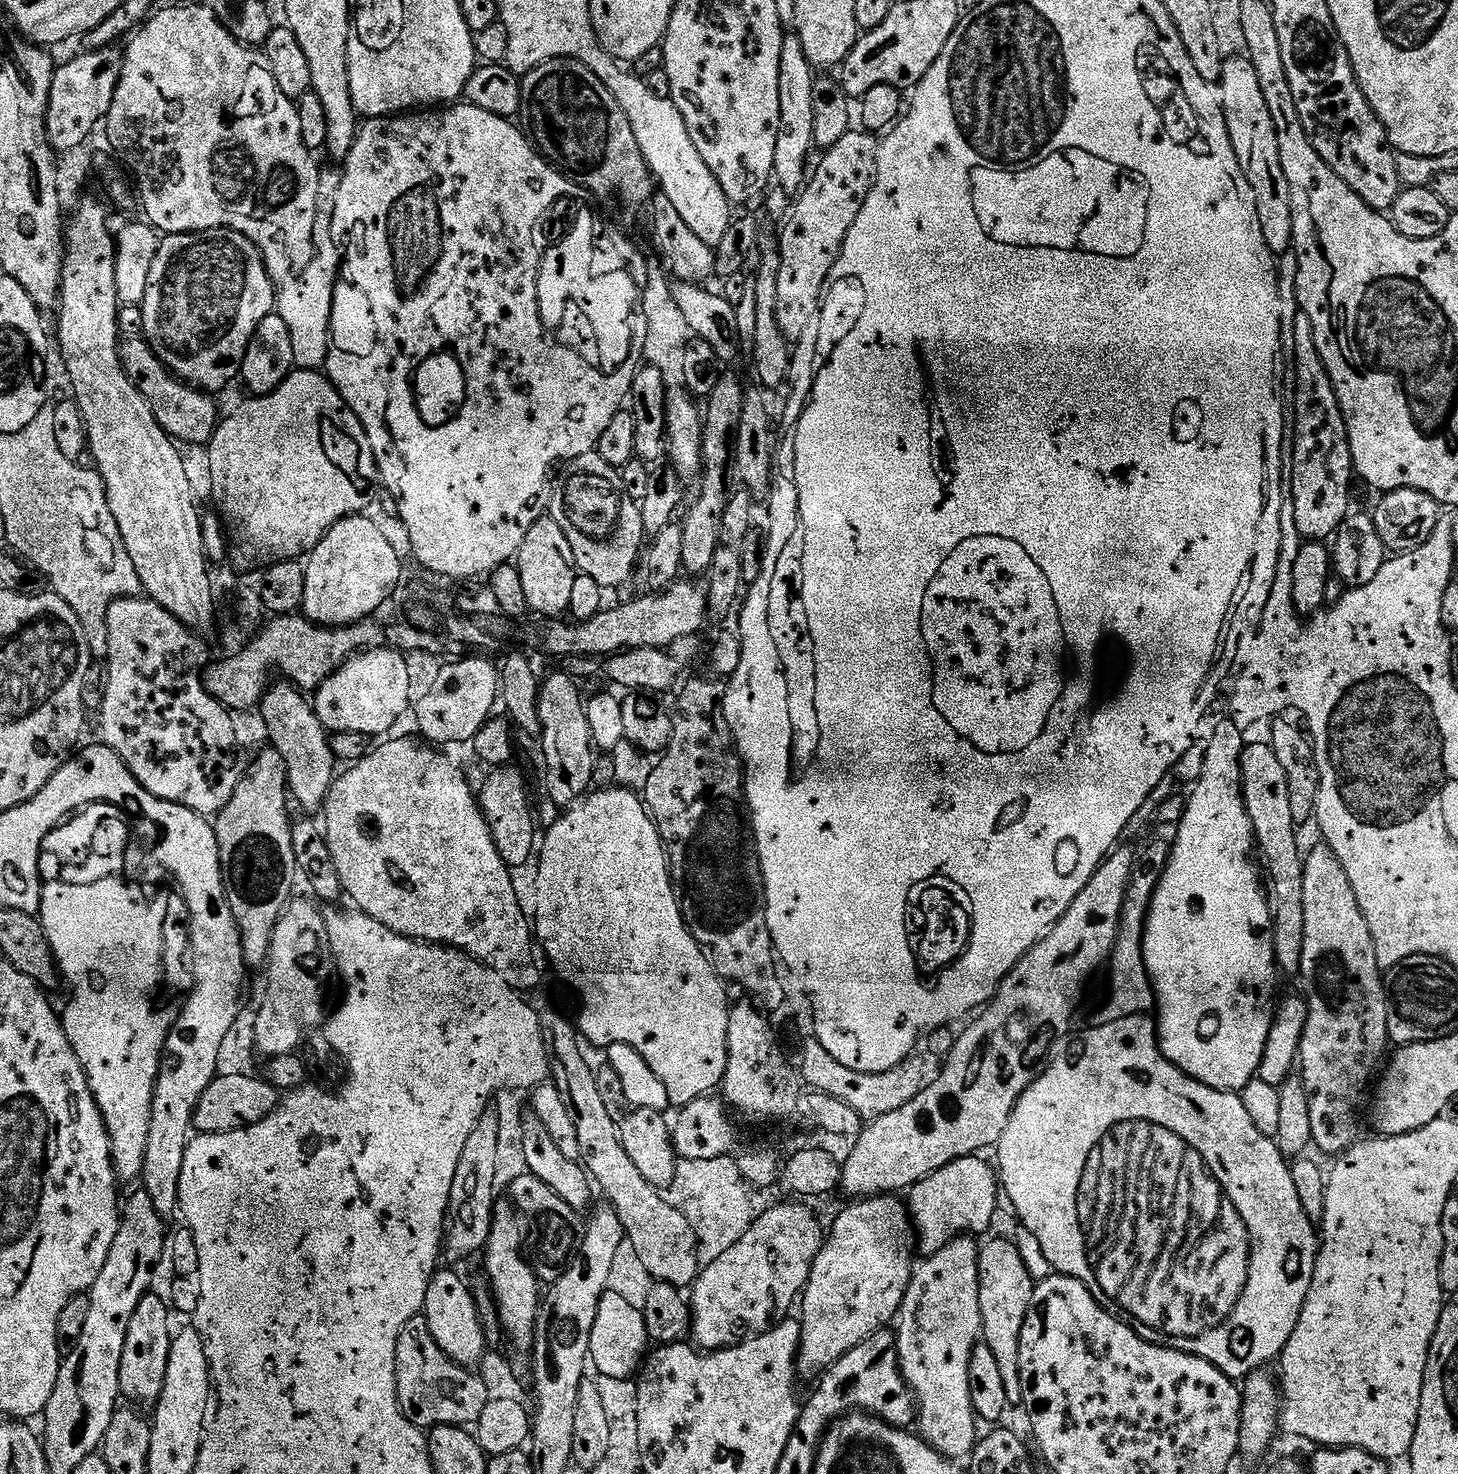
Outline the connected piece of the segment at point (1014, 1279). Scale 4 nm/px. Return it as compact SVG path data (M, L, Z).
M992 1240L989 1244L979 1245L980 1257L980 1323L982 1325L982 1342L990 1348L997 1359L999 1373L1005 1386L1009 1405L1023 1405L1022 1378L1018 1370L1018 1354L1020 1353L1020 1335L1026 1322L1026 1314L1030 1310L1034 1281L1030 1270L1026 1270L1026 1262L1022 1262L1022 1254L1018 1254L1015 1243L1008 1240Z

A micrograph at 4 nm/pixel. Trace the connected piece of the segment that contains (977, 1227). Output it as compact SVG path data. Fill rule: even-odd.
M979 1155L958 1158L942 1170L922 1178L907 1193L906 1207L918 1237L918 1252L921 1257L938 1254L938 1250L942 1250L942 1246L952 1240L976 1234L972 1232L986 1231L991 1226L992 1219L997 1218L1002 1192L998 1172L991 1163L988 1165L980 1159L984 1158Z

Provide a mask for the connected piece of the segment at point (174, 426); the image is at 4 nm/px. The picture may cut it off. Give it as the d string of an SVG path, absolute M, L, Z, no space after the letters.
M137 334L129 340L127 337L121 343L120 360L124 363L126 374L132 379L134 386L148 400L154 418L173 441L181 445L207 445L216 433L216 425L222 420L222 412L216 409L216 404L212 401L215 399L209 393L194 388L191 384L184 383L179 376L175 376L160 360L156 349L143 335Z

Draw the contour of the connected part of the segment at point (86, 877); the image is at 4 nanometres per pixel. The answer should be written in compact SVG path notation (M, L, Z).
M83 800L67 808L64 816L59 816L56 824L48 827L48 832L40 835L40 845L34 850L34 874L41 892L49 893L56 884L64 884L64 888L96 888L96 884L124 884L132 896L140 896L140 900L149 899L162 893L164 871L160 863L160 840L164 840L164 824L148 824L140 812L132 812L128 804L120 804L120 800Z

